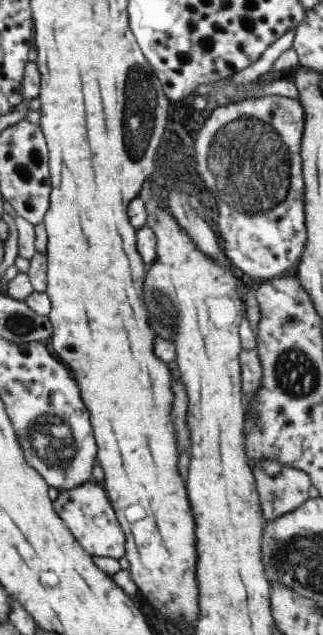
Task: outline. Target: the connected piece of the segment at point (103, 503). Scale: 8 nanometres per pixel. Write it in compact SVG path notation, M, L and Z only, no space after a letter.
M86 483L69 490L58 492L58 497L52 502L52 507L68 531L74 535L74 539L80 547L92 557L112 557L119 560L125 554L125 533L122 529L108 499L105 489L97 484Z

